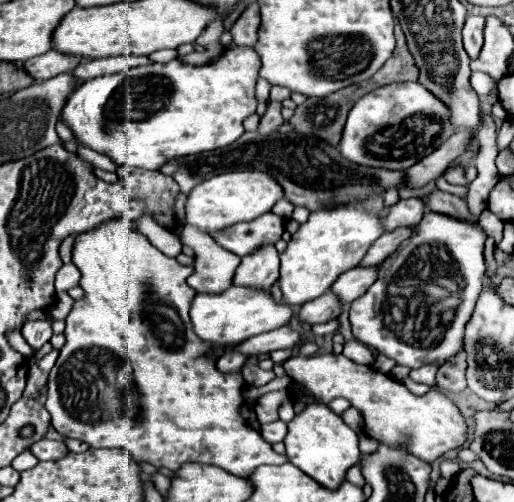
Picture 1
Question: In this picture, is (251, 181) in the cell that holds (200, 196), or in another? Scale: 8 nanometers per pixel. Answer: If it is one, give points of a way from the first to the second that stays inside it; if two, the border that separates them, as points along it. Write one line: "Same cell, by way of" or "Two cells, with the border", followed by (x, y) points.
Same cell, by way of (230, 200)

